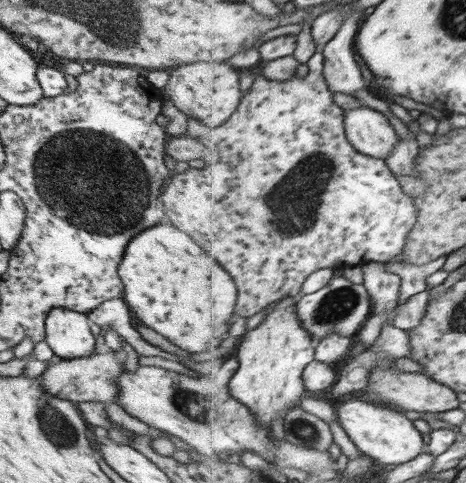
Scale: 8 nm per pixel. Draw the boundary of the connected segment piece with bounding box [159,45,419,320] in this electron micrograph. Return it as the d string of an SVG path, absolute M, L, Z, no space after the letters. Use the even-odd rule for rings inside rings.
M317 45L317 52L311 56L309 62L306 62L308 74L302 80L293 78L291 81L283 83L277 80L267 82L267 78L262 74L257 76L255 86L253 86L253 94L255 94L255 88L259 88L257 100L261 100L261 104L267 104L267 100L269 100L269 106L275 110L251 110L251 90L249 90L239 106L239 112L235 112L235 116L231 116L231 120L227 120L221 126L198 131L202 141L207 143L209 150L213 151L217 146L215 160L206 164L194 165L190 170L175 174L169 178L166 189L163 189L160 194L159 199L162 200L163 210L167 212L167 218L175 228L187 232L203 248L203 252L209 252L209 256L215 256L215 252L219 252L219 262L223 264L223 268L227 268L227 272L231 272L235 276L235 282L239 284L239 308L236 308L236 314L245 317L246 320L266 310L277 300L282 300L284 297L299 297L307 277L321 268L337 269L338 267L361 266L371 261L385 263L387 260L391 260L393 256L403 252L408 234L413 230L418 219L419 208L415 206L414 197L403 193L399 180L393 176L386 160L359 152L347 138L344 123L345 111L333 102L333 91L325 81L323 50L324 45Z

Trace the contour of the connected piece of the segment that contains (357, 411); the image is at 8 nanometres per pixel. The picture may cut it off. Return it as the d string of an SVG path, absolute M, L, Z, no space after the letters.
M350 399L340 404L338 422L350 440L357 446L360 454L374 458L383 464L402 465L411 462L427 451L428 436L413 426L413 420L402 411L395 411L383 404Z

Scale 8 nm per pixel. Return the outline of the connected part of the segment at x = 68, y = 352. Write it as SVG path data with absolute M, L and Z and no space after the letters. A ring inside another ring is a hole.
M51 308L44 318L44 339L57 357L76 359L95 353L94 330L86 314Z

